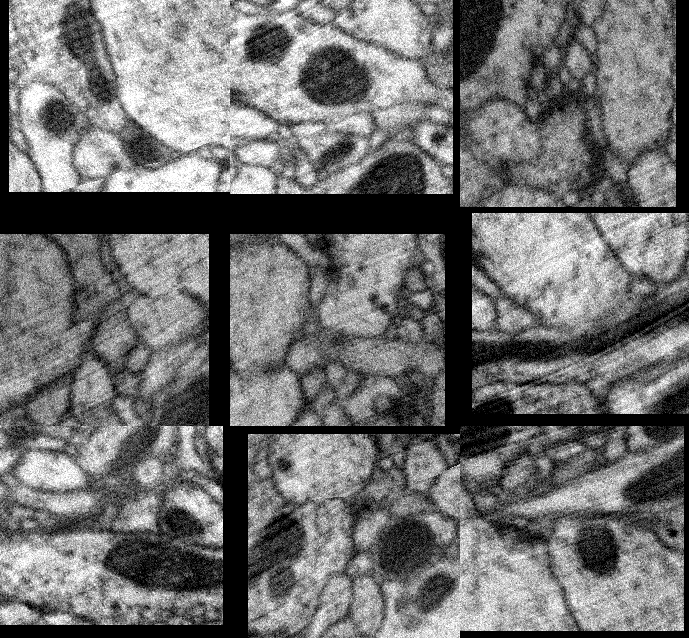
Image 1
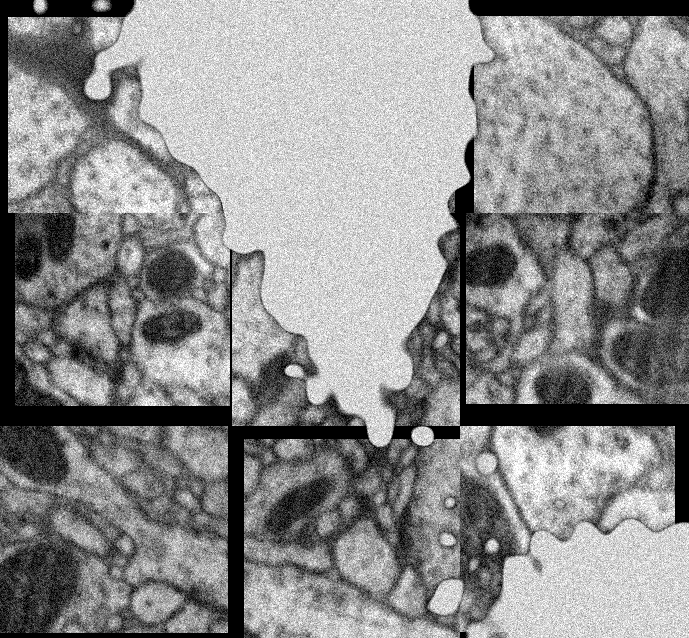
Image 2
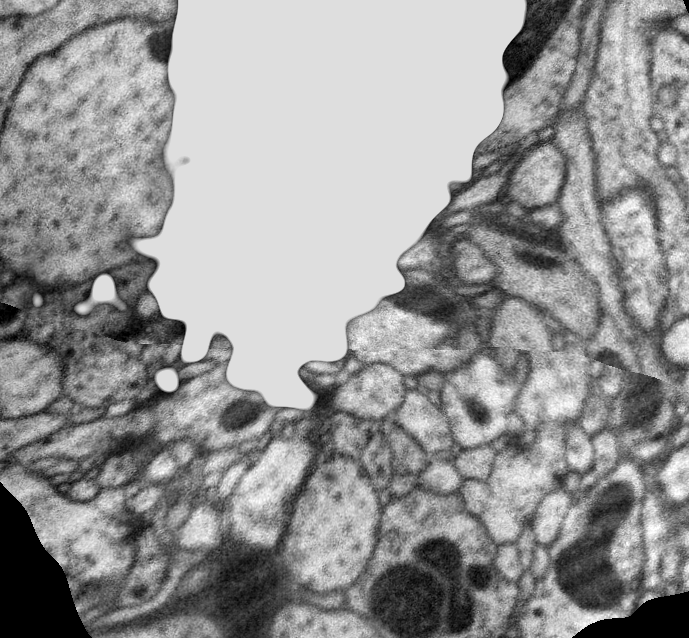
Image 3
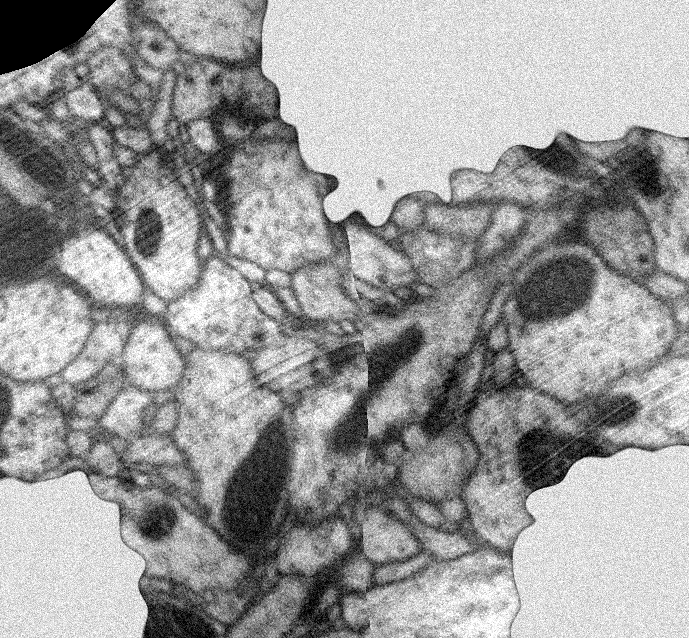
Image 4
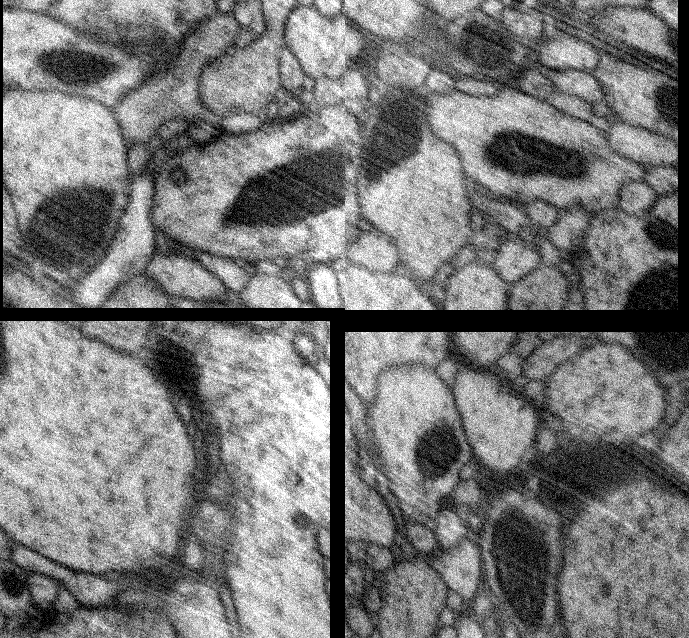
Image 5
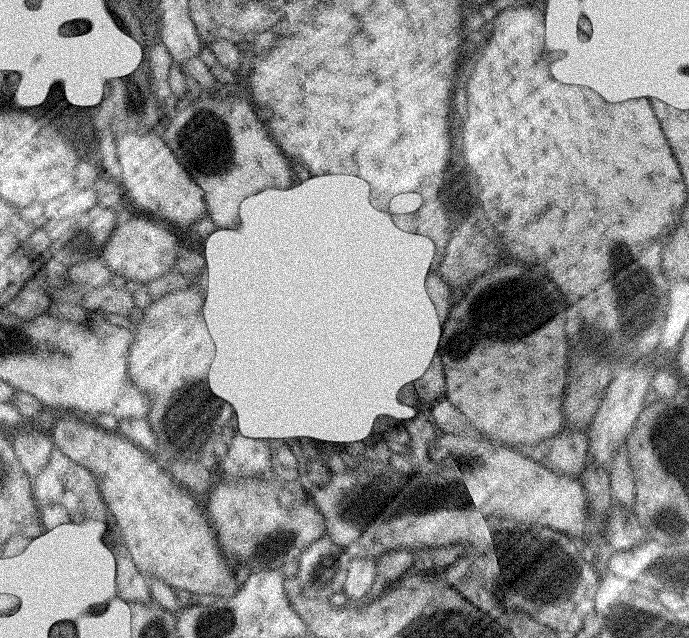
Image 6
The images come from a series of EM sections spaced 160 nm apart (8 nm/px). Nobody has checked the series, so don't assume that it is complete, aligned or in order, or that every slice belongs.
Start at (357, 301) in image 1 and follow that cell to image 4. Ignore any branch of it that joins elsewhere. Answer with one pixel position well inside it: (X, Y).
(370, 260)

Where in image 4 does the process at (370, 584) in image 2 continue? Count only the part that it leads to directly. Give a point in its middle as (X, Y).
(384, 540)

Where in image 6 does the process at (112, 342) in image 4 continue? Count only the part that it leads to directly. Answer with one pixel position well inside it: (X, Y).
(79, 201)

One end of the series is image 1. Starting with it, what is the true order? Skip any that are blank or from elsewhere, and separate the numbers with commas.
1, 2, 3, 4, 5, 6

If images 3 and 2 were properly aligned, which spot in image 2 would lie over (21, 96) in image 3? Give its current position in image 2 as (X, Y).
(628, 103)

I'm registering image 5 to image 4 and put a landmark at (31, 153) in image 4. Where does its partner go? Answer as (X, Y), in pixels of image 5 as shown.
(514, 580)

